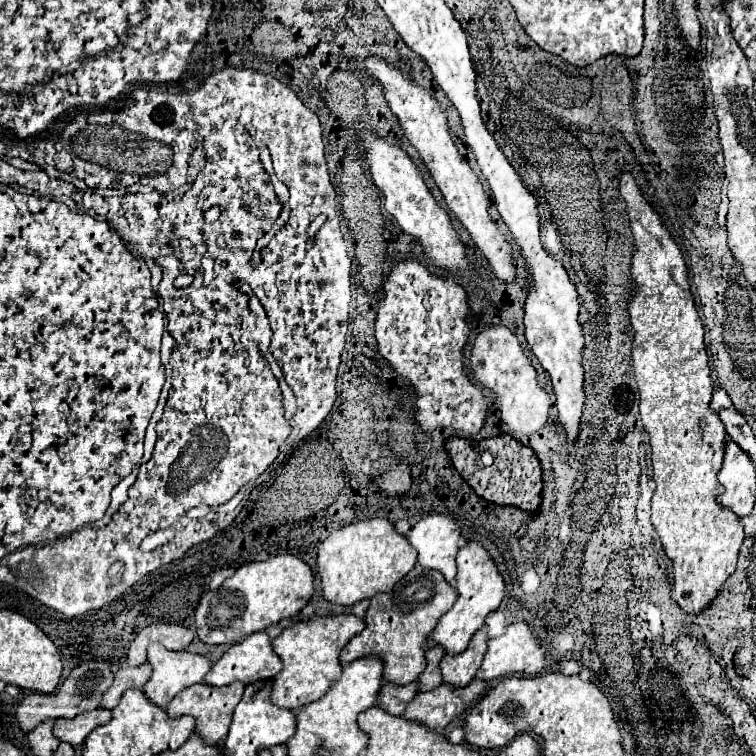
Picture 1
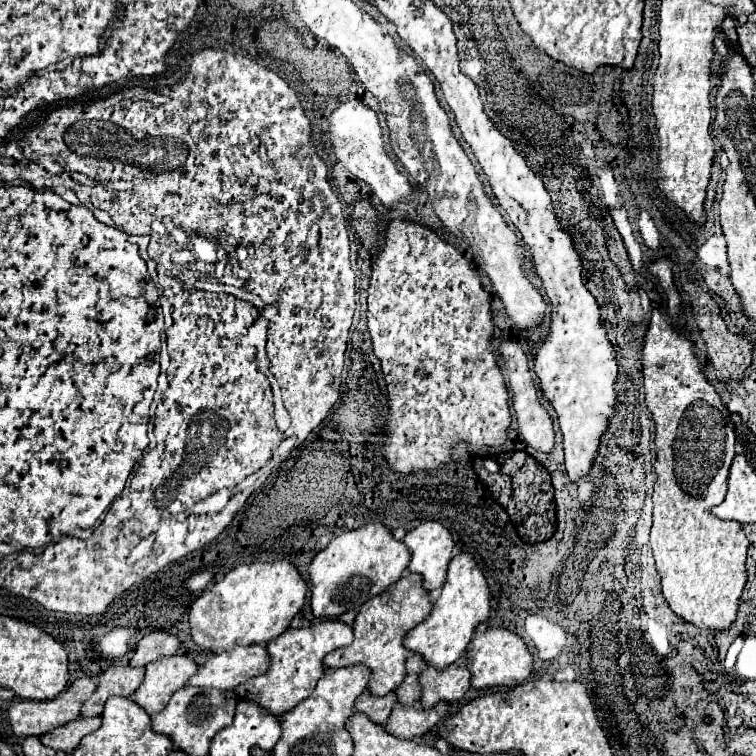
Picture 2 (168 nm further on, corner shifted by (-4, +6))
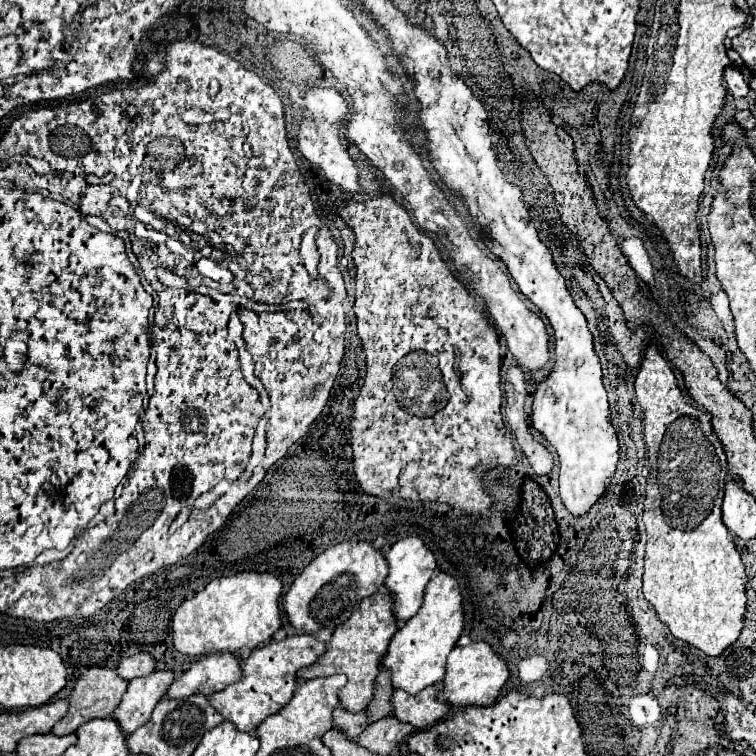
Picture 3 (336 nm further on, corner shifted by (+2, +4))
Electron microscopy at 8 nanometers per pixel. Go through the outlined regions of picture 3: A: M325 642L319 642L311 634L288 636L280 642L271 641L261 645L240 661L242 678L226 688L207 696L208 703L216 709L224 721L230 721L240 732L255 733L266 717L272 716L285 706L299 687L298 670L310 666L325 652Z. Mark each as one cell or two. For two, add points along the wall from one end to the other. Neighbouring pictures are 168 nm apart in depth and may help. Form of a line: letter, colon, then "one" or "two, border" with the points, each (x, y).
A: one

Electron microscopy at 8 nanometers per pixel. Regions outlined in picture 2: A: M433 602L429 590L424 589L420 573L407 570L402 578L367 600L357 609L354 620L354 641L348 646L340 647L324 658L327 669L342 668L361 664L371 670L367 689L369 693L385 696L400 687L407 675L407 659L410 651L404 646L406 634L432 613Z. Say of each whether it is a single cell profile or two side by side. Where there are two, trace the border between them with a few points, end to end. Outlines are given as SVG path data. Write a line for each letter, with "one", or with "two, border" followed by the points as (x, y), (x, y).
A: one

